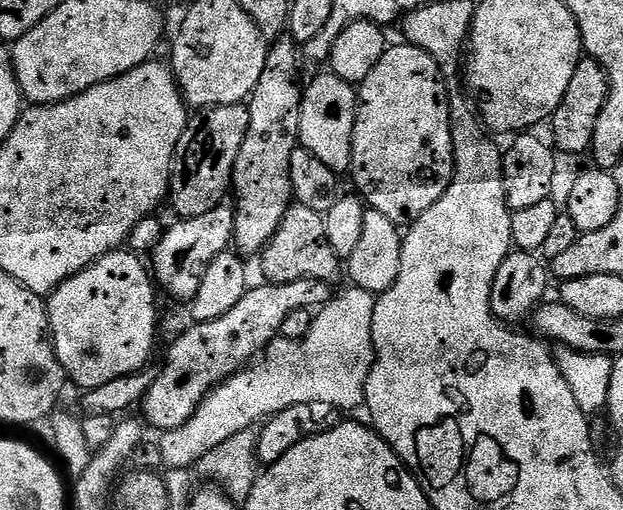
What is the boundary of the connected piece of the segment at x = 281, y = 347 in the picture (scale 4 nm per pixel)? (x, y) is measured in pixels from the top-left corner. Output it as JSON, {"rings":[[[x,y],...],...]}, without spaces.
{"rings":[[[348,287],[338,292],[328,305],[314,316],[311,331],[307,331],[304,341],[292,341],[278,336],[276,341],[267,346],[259,359],[239,370],[234,377],[228,377],[222,385],[217,385],[206,395],[203,403],[183,423],[183,427],[170,429],[160,438],[161,459],[168,468],[189,469],[207,455],[207,451],[215,451],[219,443],[231,439],[231,435],[244,433],[250,427],[257,427],[266,419],[279,411],[287,411],[287,407],[295,407],[299,403],[331,403],[331,407],[348,411],[361,409],[365,403],[365,384],[371,375],[373,366],[373,320],[377,297],[374,294],[356,287]]]}

